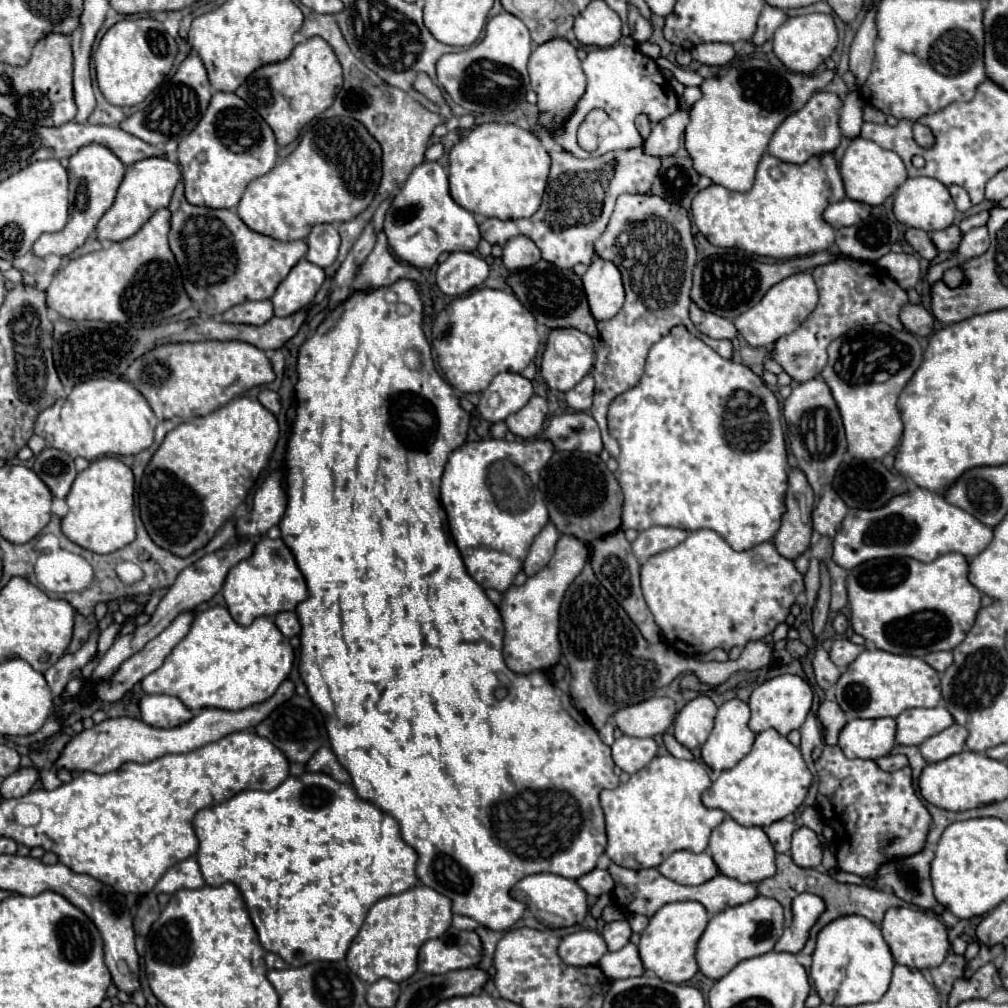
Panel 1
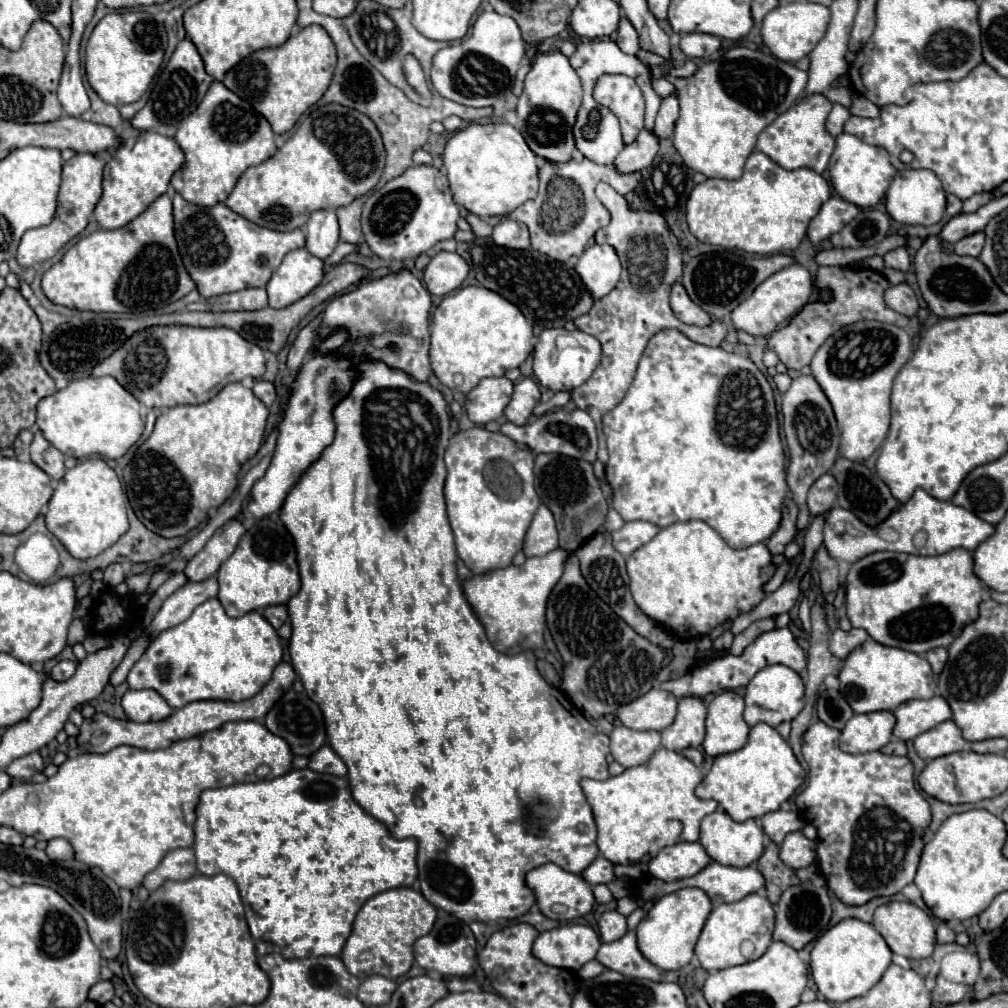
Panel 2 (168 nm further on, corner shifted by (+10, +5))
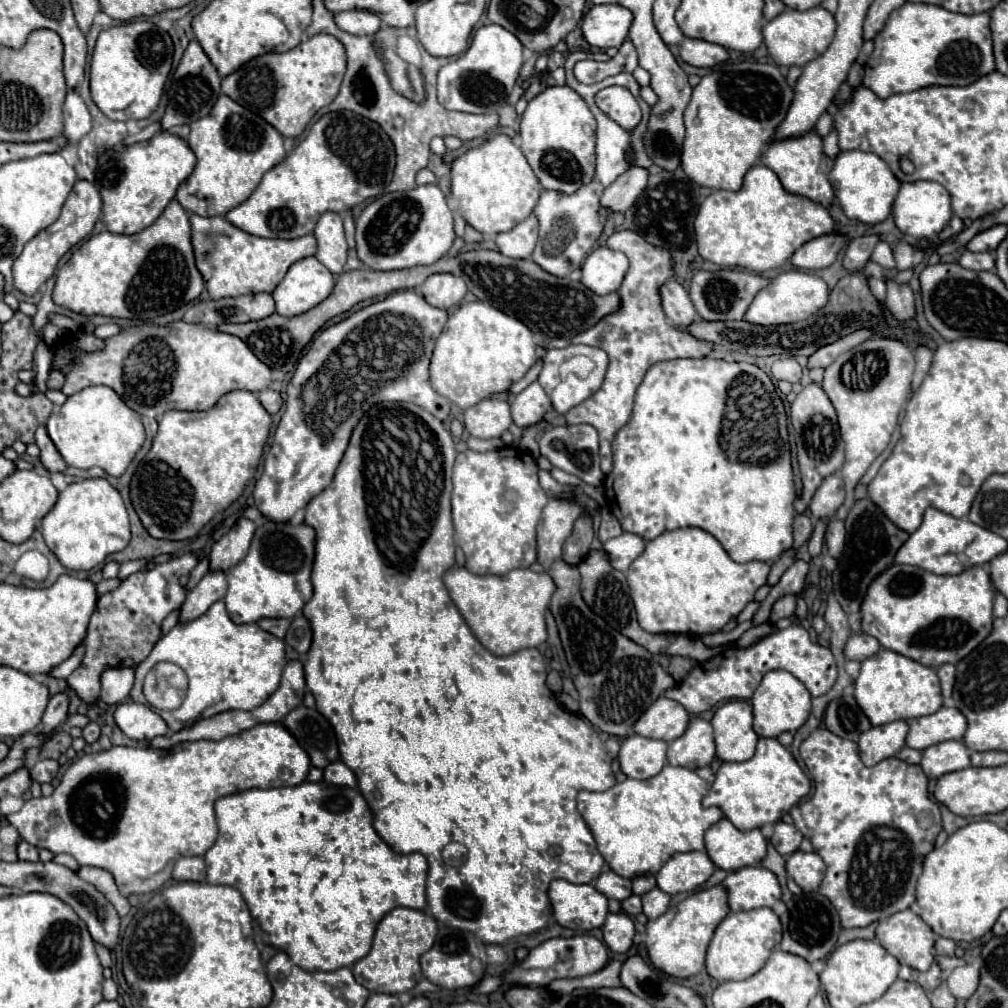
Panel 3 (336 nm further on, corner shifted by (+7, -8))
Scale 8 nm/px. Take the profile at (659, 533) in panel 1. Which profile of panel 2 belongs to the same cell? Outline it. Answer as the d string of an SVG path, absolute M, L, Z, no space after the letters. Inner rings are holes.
M638 520L626 522L620 530L612 532L612 542L614 542L614 548L622 552L622 556L630 556L630 552L650 542L658 534L658 530L660 528L650 522L638 522Z

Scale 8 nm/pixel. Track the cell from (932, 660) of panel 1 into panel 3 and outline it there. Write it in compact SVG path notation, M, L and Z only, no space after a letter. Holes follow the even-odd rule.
M941 665L935 669L937 671L937 677L941 681L941 691L943 691L943 697L949 701L951 699L951 691L953 691L953 683L955 683L955 665Z

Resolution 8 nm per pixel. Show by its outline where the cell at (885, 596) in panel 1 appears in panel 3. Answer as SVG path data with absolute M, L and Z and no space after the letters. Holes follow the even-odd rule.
M891 565L877 575L861 603L861 631L875 637L881 647L905 655L925 667L937 669L943 663L959 663L991 631L993 623L993 585L985 567L971 567L959 575L935 575L911 565Z

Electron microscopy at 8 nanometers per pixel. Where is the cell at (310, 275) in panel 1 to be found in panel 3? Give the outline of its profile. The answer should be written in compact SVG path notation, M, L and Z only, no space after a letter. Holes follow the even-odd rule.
M305 257L305 259L297 261L297 263L293 263L289 267L285 279L273 291L273 299L275 299L275 305L277 305L277 313L283 315L283 317L301 315L301 313L313 309L315 305L319 305L325 297L329 297L333 285L335 285L333 275L315 257Z

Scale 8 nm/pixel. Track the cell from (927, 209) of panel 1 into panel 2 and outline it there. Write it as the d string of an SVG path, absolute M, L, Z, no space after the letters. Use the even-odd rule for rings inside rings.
M902 170L894 176L886 192L886 210L900 224L922 224L932 226L942 220L946 210L946 192L930 170Z

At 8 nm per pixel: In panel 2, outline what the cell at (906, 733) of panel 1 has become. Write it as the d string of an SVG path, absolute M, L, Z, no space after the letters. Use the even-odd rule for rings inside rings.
M942 696L930 700L910 700L896 708L894 736L900 740L914 740L918 734L952 718L952 710Z

